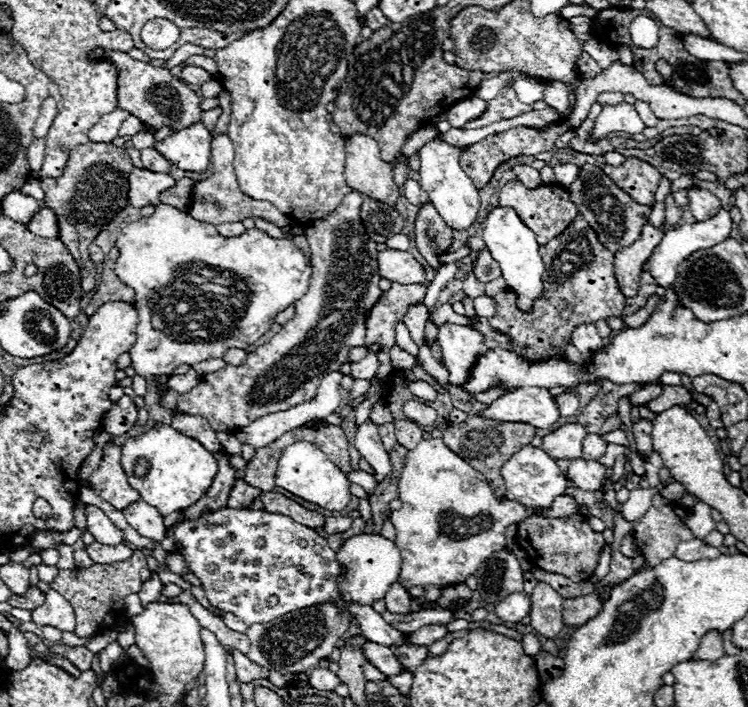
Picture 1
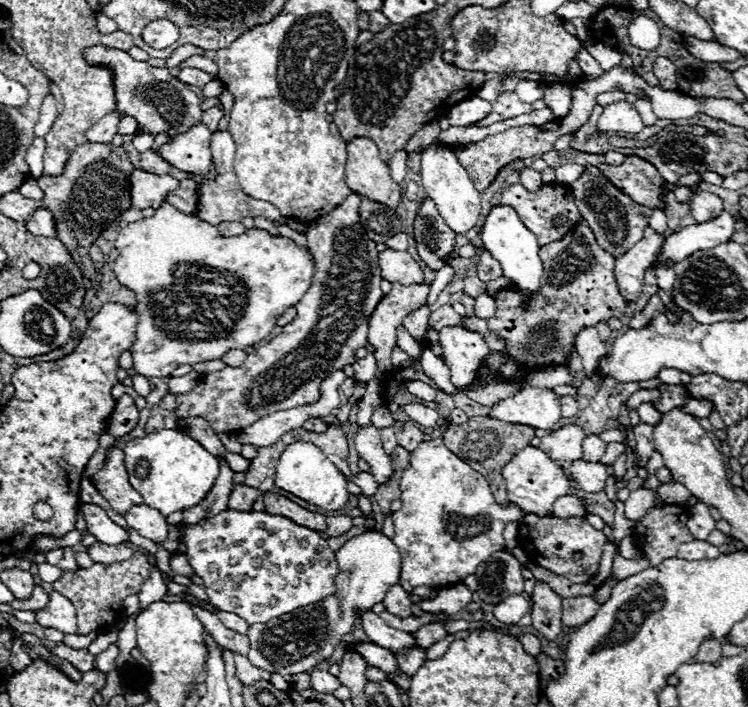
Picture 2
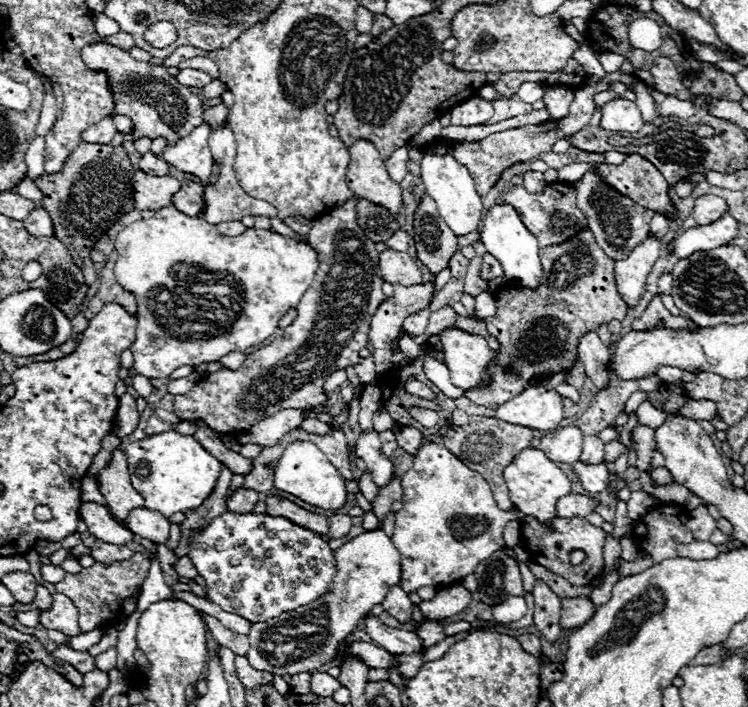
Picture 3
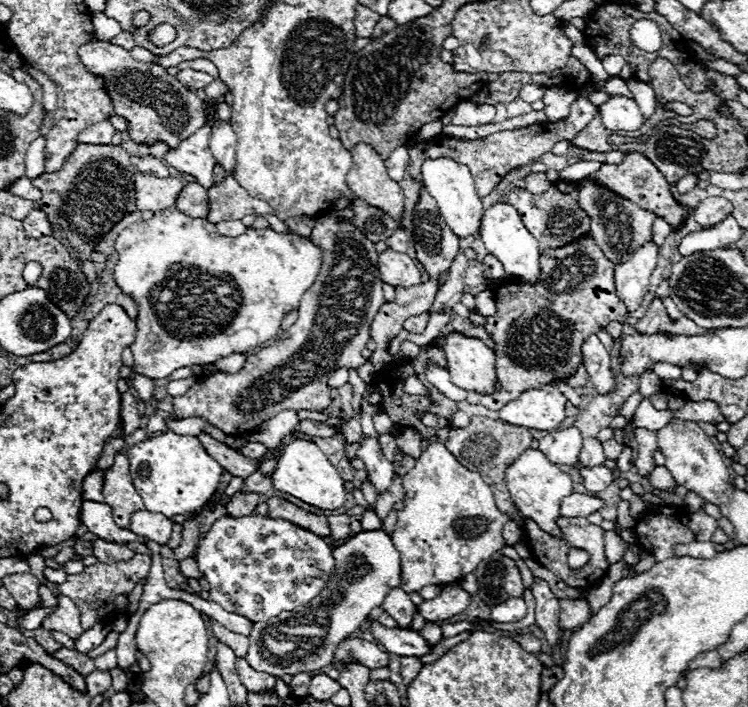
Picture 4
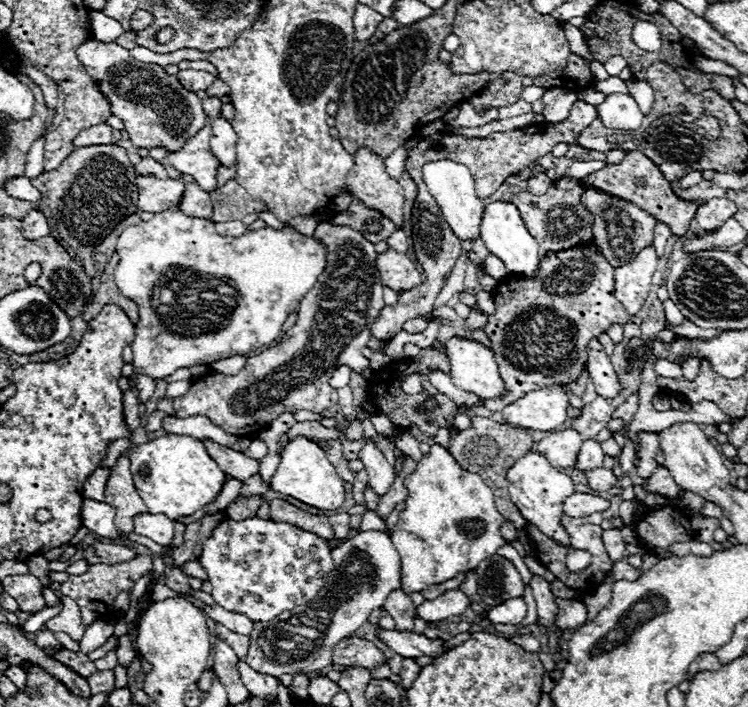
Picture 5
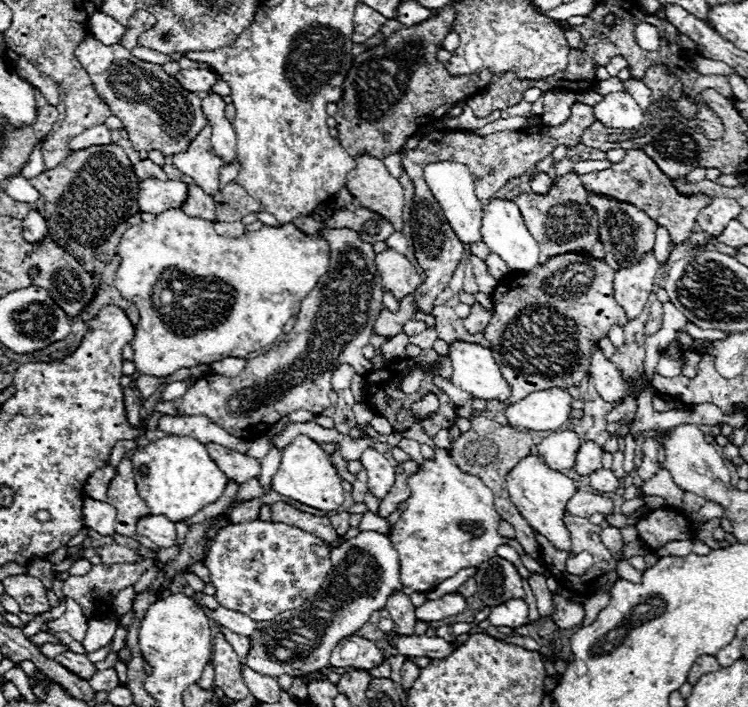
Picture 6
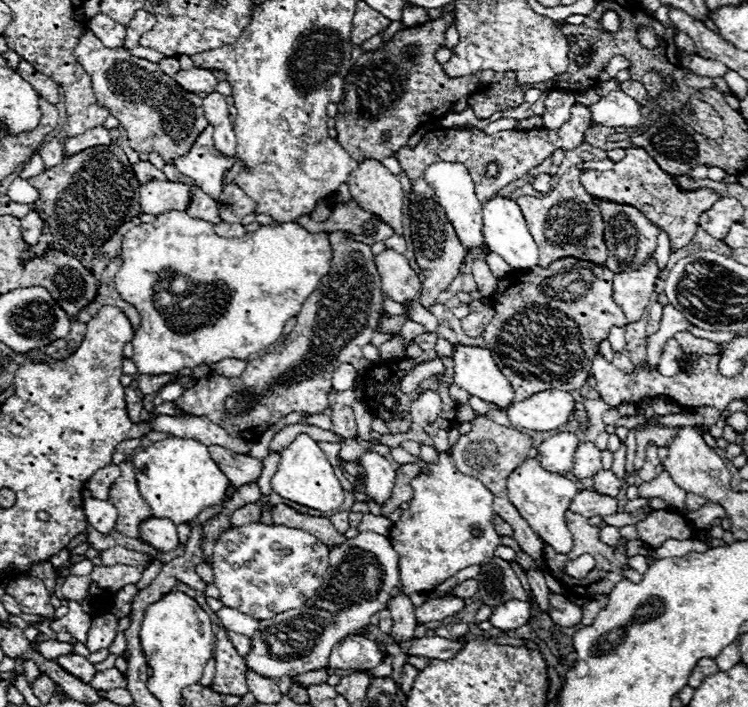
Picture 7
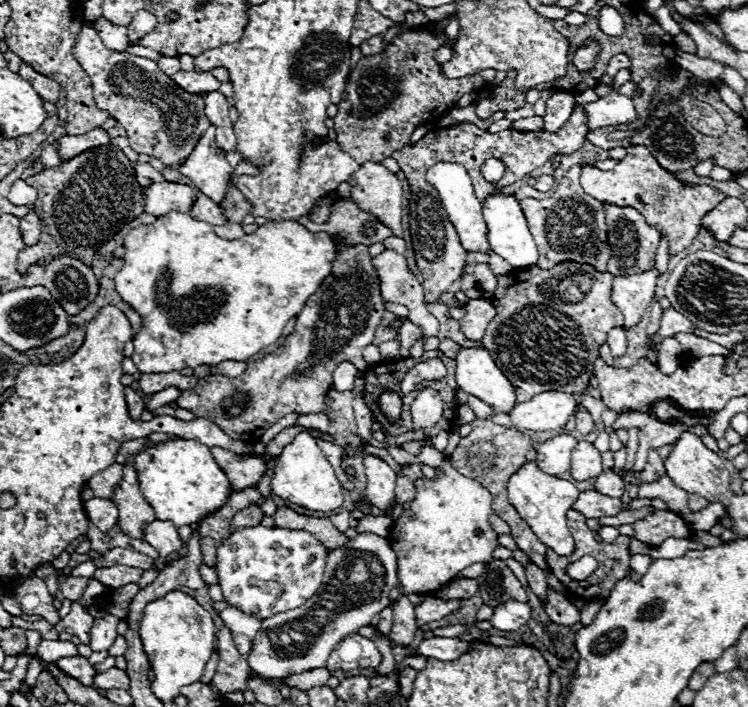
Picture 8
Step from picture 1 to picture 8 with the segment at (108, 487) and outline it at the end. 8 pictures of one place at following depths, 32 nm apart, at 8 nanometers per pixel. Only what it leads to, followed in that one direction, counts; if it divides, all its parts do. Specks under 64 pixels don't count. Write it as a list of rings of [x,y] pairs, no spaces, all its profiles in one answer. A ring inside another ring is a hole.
[[[124,464],[124,476],[112,500],[120,512],[118,524],[122,532],[132,538],[144,538],[144,526],[154,522],[156,514],[140,492],[138,474],[132,464]]]

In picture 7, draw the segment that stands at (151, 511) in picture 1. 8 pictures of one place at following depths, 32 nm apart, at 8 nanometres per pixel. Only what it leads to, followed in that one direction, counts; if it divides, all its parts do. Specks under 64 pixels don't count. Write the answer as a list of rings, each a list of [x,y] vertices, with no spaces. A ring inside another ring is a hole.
[[[166,518],[146,520],[144,524],[140,524],[140,532],[142,532],[142,538],[148,540],[160,552],[168,552],[180,546],[176,526]]]

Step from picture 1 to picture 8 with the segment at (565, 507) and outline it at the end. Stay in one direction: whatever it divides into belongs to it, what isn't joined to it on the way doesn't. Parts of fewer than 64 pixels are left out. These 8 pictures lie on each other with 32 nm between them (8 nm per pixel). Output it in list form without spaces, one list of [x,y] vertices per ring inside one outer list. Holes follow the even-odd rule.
[[[588,490],[588,492],[580,492],[572,508],[576,512],[582,512],[586,518],[602,518],[602,516],[616,516],[626,508],[626,504],[618,498],[610,498],[598,494],[596,490]]]

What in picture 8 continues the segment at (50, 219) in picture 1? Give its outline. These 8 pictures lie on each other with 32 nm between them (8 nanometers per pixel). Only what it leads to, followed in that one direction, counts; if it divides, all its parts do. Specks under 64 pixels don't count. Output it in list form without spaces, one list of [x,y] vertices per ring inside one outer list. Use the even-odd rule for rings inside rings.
[[[30,210],[24,218],[20,218],[20,232],[26,246],[38,244],[40,234],[42,234],[42,220]]]

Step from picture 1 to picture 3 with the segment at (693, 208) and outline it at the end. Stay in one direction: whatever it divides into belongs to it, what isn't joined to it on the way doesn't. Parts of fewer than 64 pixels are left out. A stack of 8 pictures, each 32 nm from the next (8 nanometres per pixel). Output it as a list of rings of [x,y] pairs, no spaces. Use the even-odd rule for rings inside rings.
[[[704,196],[704,198],[698,198],[696,200],[696,206],[692,210],[692,218],[698,222],[698,224],[710,224],[714,220],[720,220],[722,214],[728,212],[728,204],[724,198],[720,196]]]

